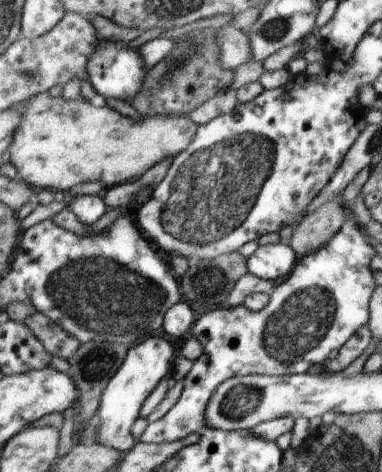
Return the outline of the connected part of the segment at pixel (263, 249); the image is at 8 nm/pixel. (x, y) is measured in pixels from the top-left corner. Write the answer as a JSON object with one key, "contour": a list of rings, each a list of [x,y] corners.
{"contour":[[[282,242],[259,246],[248,258],[248,273],[264,280],[280,282],[291,272],[298,256]]]}

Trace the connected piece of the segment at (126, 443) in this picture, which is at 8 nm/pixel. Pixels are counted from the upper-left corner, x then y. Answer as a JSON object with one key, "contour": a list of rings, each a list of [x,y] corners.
{"contour":[[[150,336],[146,341],[129,347],[122,366],[108,381],[102,393],[101,403],[97,407],[95,422],[98,426],[98,436],[96,436],[98,443],[112,446],[122,454],[134,448],[134,436],[130,428],[138,420],[144,400],[158,386],[158,382],[168,375],[166,372],[170,370],[172,356],[174,356],[172,346],[164,338],[158,340],[158,336]]]}

